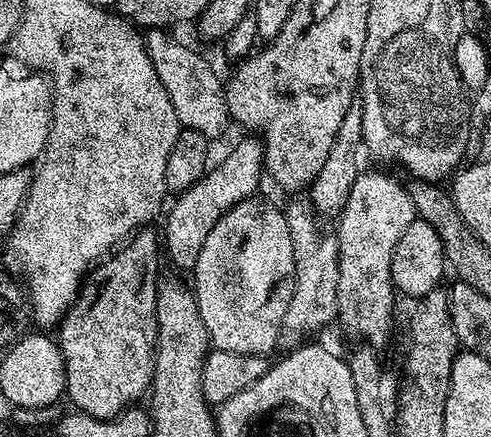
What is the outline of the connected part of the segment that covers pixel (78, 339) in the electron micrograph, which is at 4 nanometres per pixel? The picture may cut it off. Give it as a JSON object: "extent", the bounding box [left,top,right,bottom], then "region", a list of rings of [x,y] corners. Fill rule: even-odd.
{"extent":[56,234,159,420],"region":[[[142,234],[133,237],[134,245],[111,251],[85,277],[74,304],[57,325],[56,343],[62,349],[66,367],[65,395],[77,411],[92,418],[112,420],[126,408],[131,407],[151,387],[154,370],[154,352],[157,342],[156,302],[159,277],[158,252],[150,248]]]}

